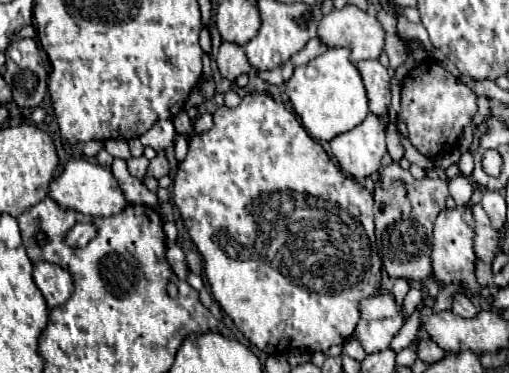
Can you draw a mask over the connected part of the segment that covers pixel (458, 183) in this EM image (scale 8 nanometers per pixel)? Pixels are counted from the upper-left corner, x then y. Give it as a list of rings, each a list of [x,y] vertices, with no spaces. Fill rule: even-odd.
[[[457,175],[457,177],[449,179],[449,193],[451,193],[451,197],[455,199],[455,203],[463,207],[463,205],[467,205],[469,199],[471,199],[473,183],[471,183],[467,177]]]

